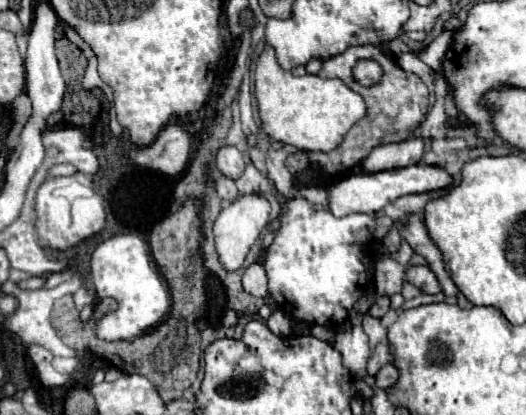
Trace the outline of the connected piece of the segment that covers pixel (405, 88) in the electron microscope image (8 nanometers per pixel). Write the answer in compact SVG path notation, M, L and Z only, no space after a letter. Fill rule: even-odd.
M352 46L352 48L348 48L344 54L338 54L338 56L330 58L330 60L326 60L326 62L322 64L322 70L320 70L318 76L320 76L320 78L340 78L350 90L358 92L358 94L366 100L366 106L368 106L366 122L356 122L356 124L350 128L350 132L346 134L346 140L344 140L338 148L334 148L332 152L300 152L300 154L292 156L292 158L288 160L288 166L290 166L292 172L304 170L310 162L320 164L328 174L334 174L334 172L352 168L352 166L360 164L360 162L370 154L370 150L372 150L374 146L378 146L380 142L384 142L382 138L384 138L386 134L392 132L392 120L394 120L394 116L398 114L398 108L400 108L402 104L406 104L406 102L416 104L416 106L420 106L420 112L422 112L422 114L426 114L426 110L428 110L428 88L424 86L424 82L422 82L416 74L404 72L404 70L396 64L396 60L392 60L392 56L386 54L386 52L384 52L382 48L378 48L378 46ZM360 58L372 58L372 60L376 60L376 62L384 68L384 76L382 76L380 84L376 84L376 86L372 86L372 88L364 88L364 86L360 86L360 84L352 78L352 66L354 66L356 60L360 60Z

